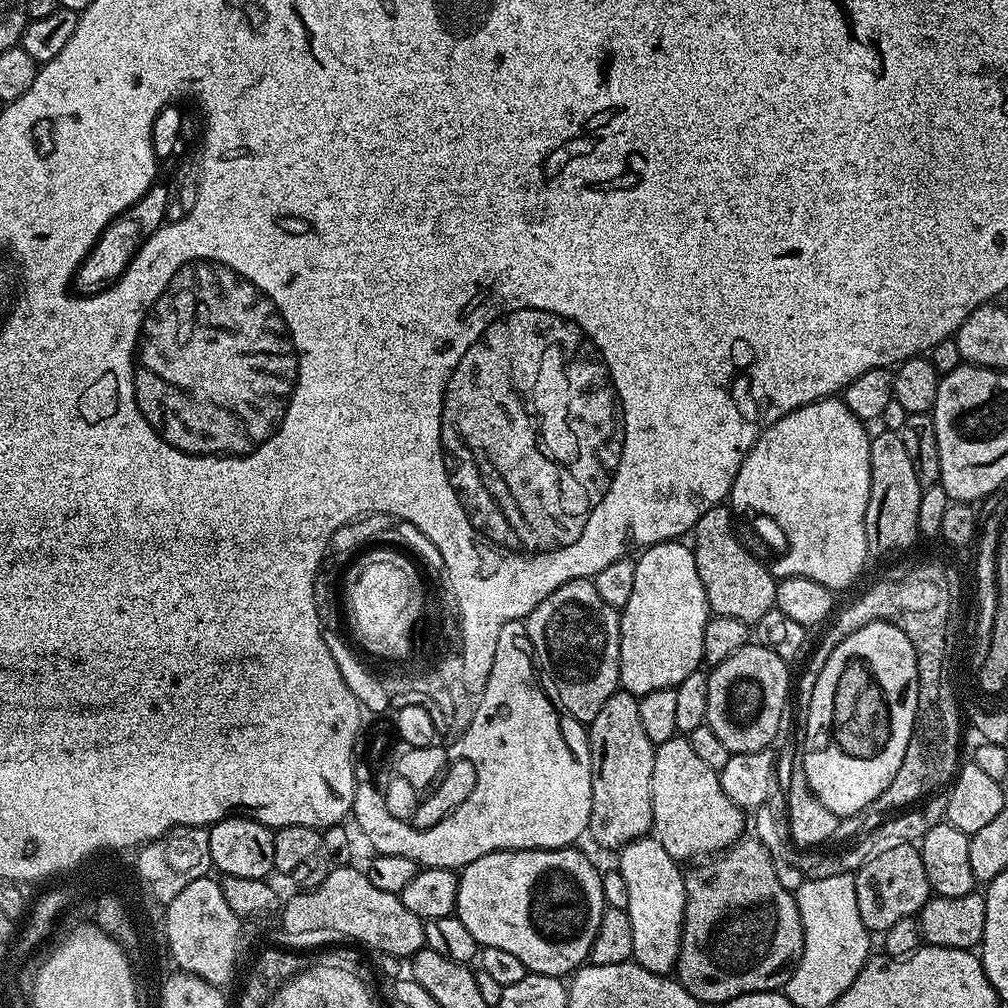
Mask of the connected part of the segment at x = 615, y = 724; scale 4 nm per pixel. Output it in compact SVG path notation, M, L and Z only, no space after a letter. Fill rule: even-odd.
M618 690L606 698L606 706L598 710L598 718L587 725L588 752L592 755L592 805L588 832L604 848L619 850L630 842L645 839L652 832L652 795L650 778L654 774L656 749L642 730L638 718L638 699Z

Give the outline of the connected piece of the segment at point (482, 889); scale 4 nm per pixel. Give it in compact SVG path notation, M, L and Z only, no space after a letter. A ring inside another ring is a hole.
M569 846L567 848L521 848L511 852L491 852L474 862L470 862L459 873L460 885L458 886L458 898L456 899L456 911L454 915L474 934L477 945L489 948L498 946L498 950L507 950L509 954L518 957L529 970L529 973L537 976L559 976L567 977L576 971L591 957L592 947L596 941L598 930L602 926L604 917L604 878L601 869L592 865L592 860L584 852L579 852L579 847Z

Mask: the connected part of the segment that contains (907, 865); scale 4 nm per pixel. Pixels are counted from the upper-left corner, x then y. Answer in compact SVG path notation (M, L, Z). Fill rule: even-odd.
M893 843L885 847L877 856L868 859L854 875L858 894L858 914L862 914L862 922L872 934L883 934L890 926L894 926L894 922L913 919L930 899L926 866L922 866L920 849L915 844Z

